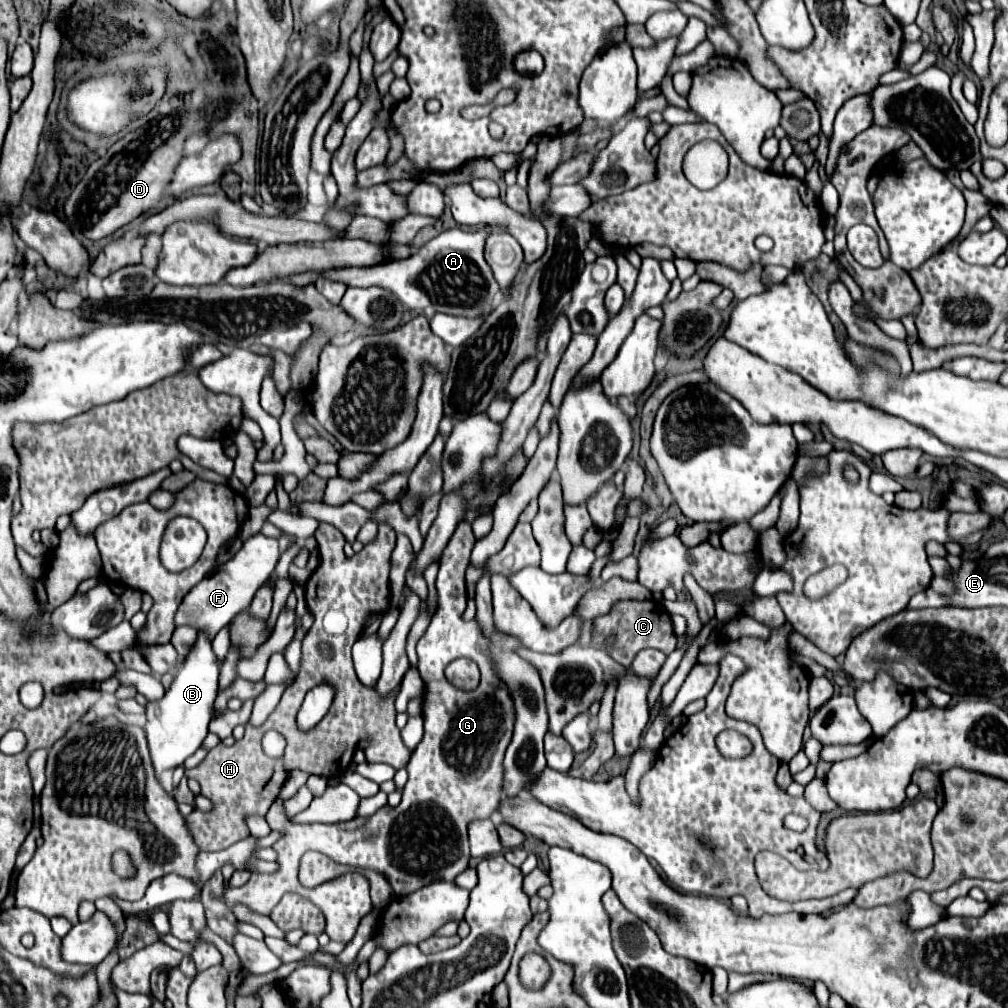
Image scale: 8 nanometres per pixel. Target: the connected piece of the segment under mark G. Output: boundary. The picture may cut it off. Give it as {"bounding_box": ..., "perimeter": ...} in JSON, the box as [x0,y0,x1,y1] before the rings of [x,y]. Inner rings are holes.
{"bounding_box":[225,520,515,914],"perimeter":[[[463,520],[455,534],[451,536],[451,542],[441,554],[439,562],[439,574],[437,574],[437,612],[431,620],[431,626],[419,640],[419,672],[421,678],[427,684],[427,694],[423,700],[423,720],[425,720],[425,736],[417,744],[417,748],[411,754],[411,760],[407,764],[409,780],[403,788],[403,800],[397,808],[383,806],[379,812],[367,818],[363,826],[357,830],[345,830],[345,824],[297,824],[291,822],[291,818],[285,812],[283,800],[277,800],[269,812],[267,812],[267,824],[271,830],[279,830],[281,838],[273,844],[273,850],[277,852],[279,870],[275,874],[251,874],[251,880],[241,888],[229,888],[225,892],[225,904],[231,908],[235,902],[247,904],[251,910],[269,914],[281,900],[285,892],[295,892],[311,902],[315,902],[319,908],[323,908],[321,900],[321,886],[317,888],[305,888],[301,886],[297,878],[299,860],[307,850],[317,850],[321,854],[327,854],[337,864],[347,864],[363,870],[375,870],[377,874],[385,876],[385,880],[391,884],[397,896],[407,896],[431,882],[439,880],[453,880],[457,874],[461,874],[469,864],[469,844],[467,844],[467,824],[475,818],[489,818],[497,808],[501,800],[501,782],[503,782],[503,770],[501,764],[493,764],[493,754],[497,752],[497,744],[503,738],[507,726],[515,724],[515,704],[511,698],[511,692],[507,684],[497,676],[495,664],[489,650],[489,638],[483,634],[479,622],[463,620],[463,610],[467,608],[467,588],[465,588],[465,568],[469,564],[469,554],[475,544],[475,536],[471,532],[471,526]],[[459,656],[473,658],[481,668],[481,682],[475,690],[461,690],[453,686],[445,676],[443,670],[449,662],[453,662]]]}

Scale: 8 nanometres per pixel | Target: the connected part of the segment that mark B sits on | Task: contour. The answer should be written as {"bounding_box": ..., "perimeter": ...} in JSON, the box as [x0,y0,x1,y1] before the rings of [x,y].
{"bounding_box":[145,630,219,774],"perimeter":[[[203,630],[197,636],[197,642],[193,646],[193,652],[187,654],[181,670],[171,682],[171,688],[165,692],[161,700],[147,702],[145,706],[145,734],[153,758],[155,772],[161,774],[163,770],[177,768],[197,752],[201,742],[207,736],[207,726],[213,718],[213,704],[217,698],[217,678],[219,678],[219,664],[217,656],[213,652],[209,634]]]}

